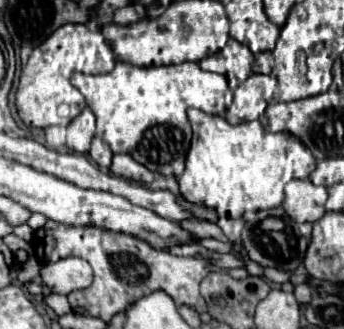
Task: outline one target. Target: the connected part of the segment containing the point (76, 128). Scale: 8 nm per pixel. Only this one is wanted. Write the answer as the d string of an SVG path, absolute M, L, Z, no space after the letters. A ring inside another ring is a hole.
M85 108L69 126L67 126L67 146L79 154L89 150L91 138L95 136L95 116Z

